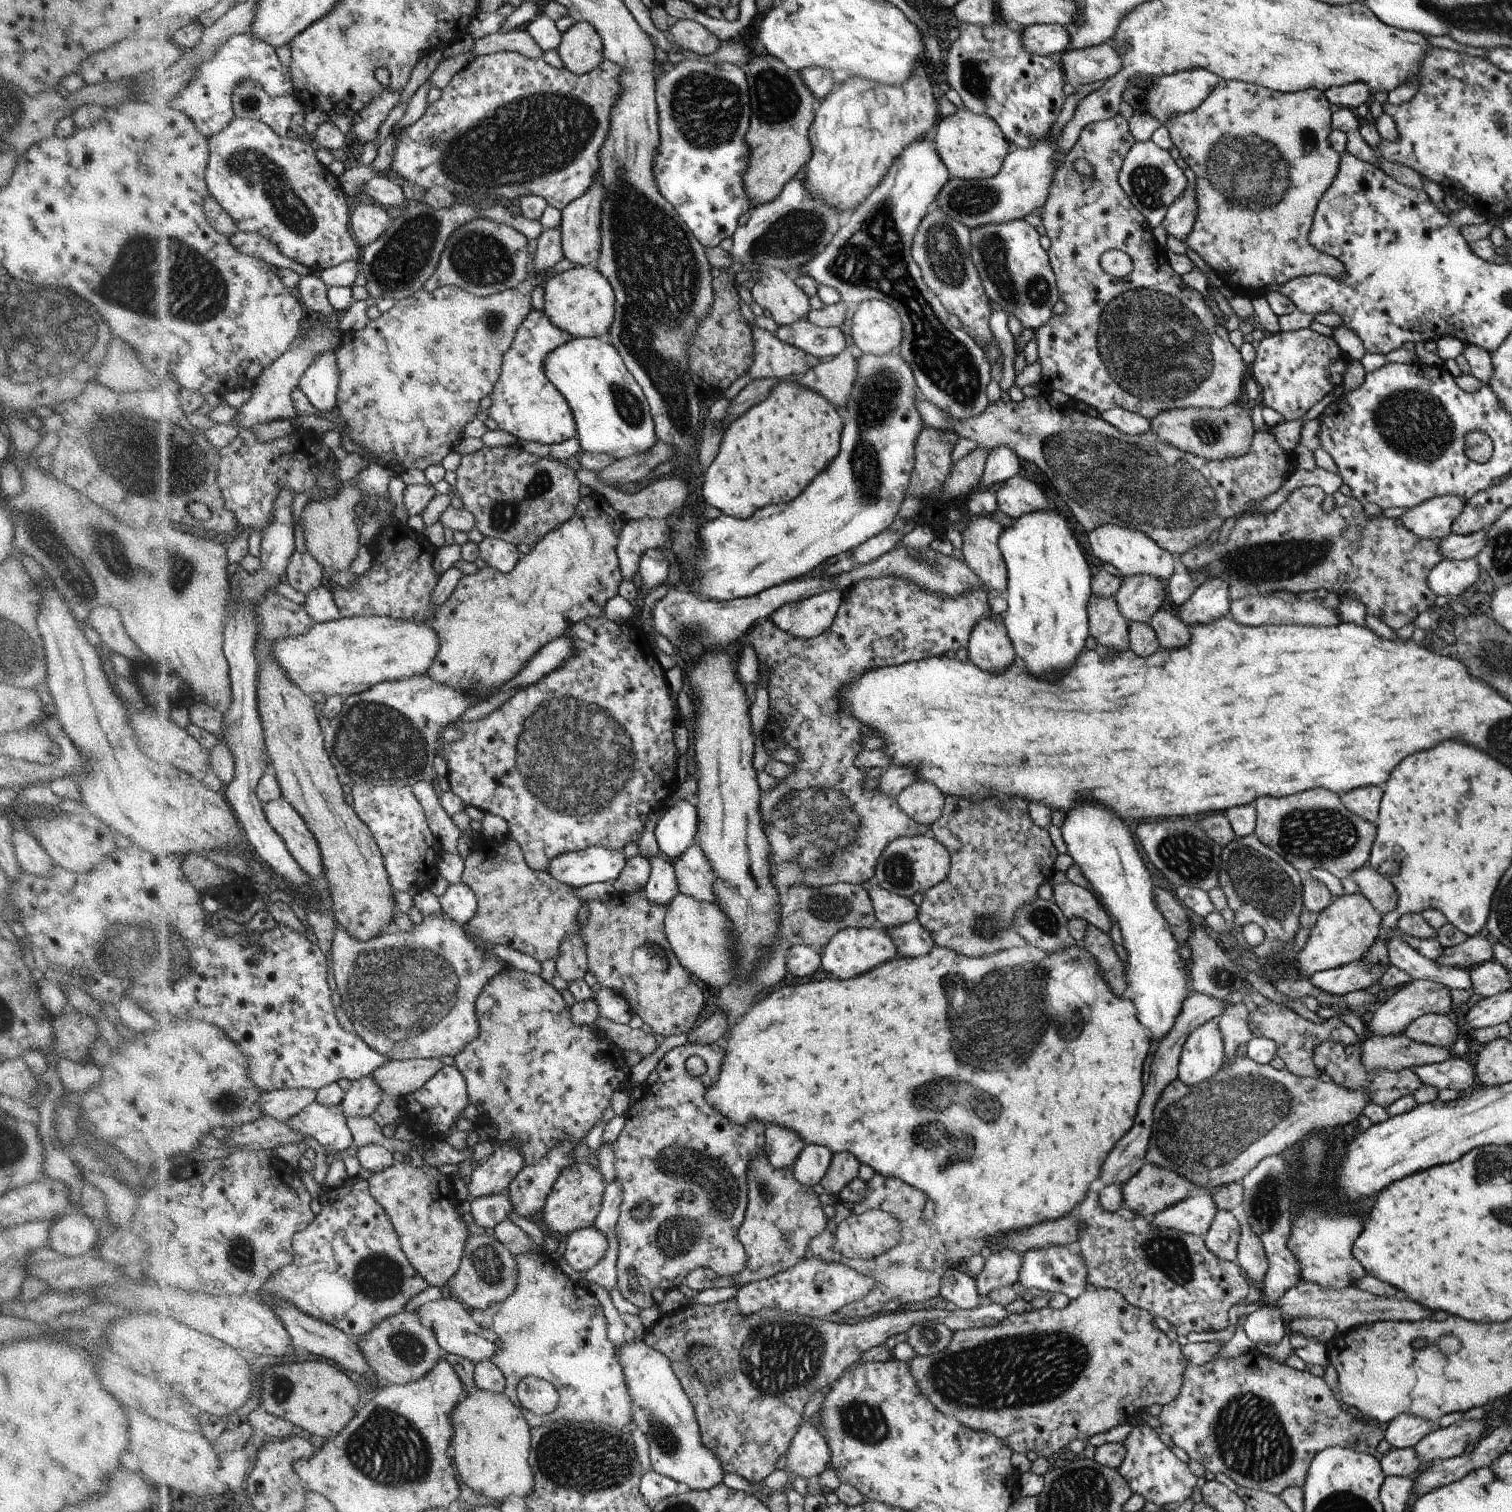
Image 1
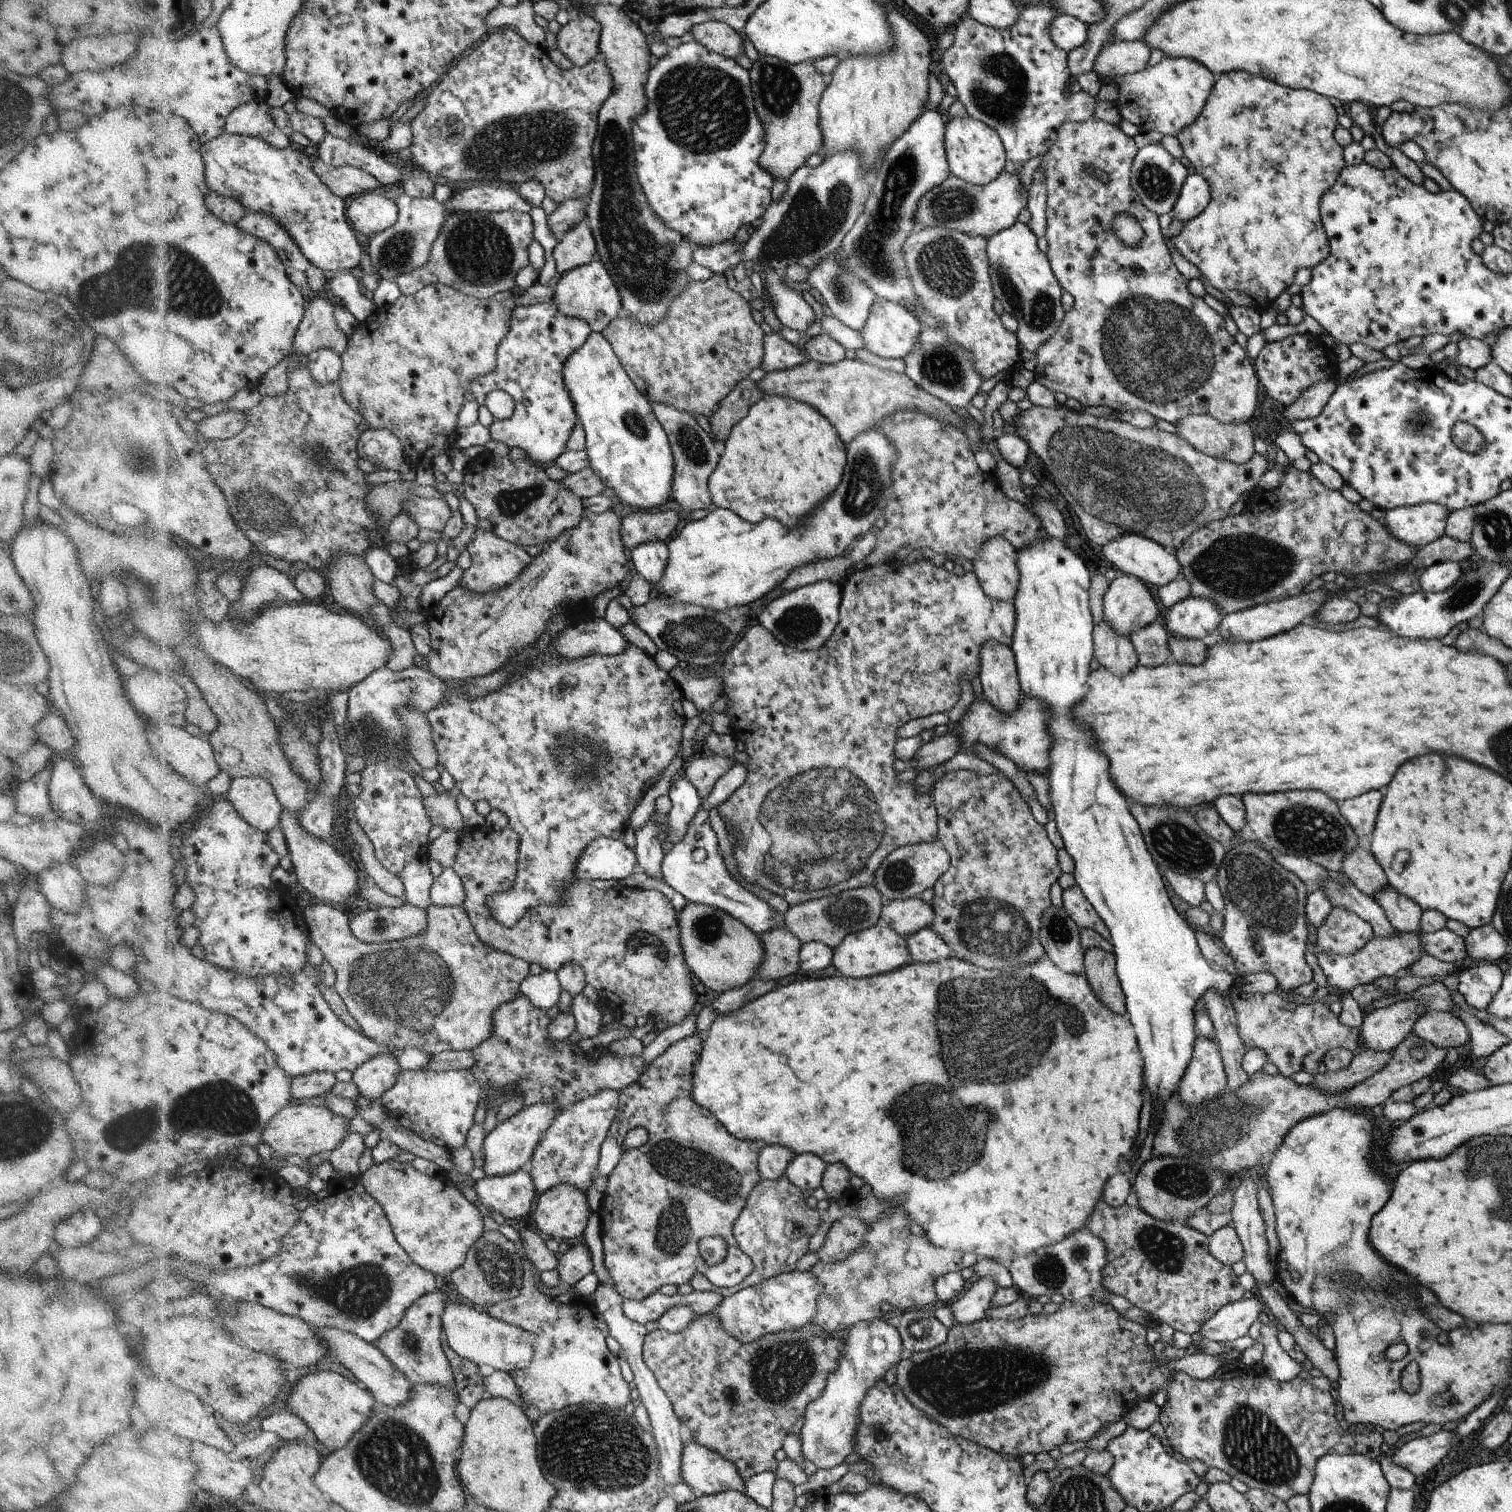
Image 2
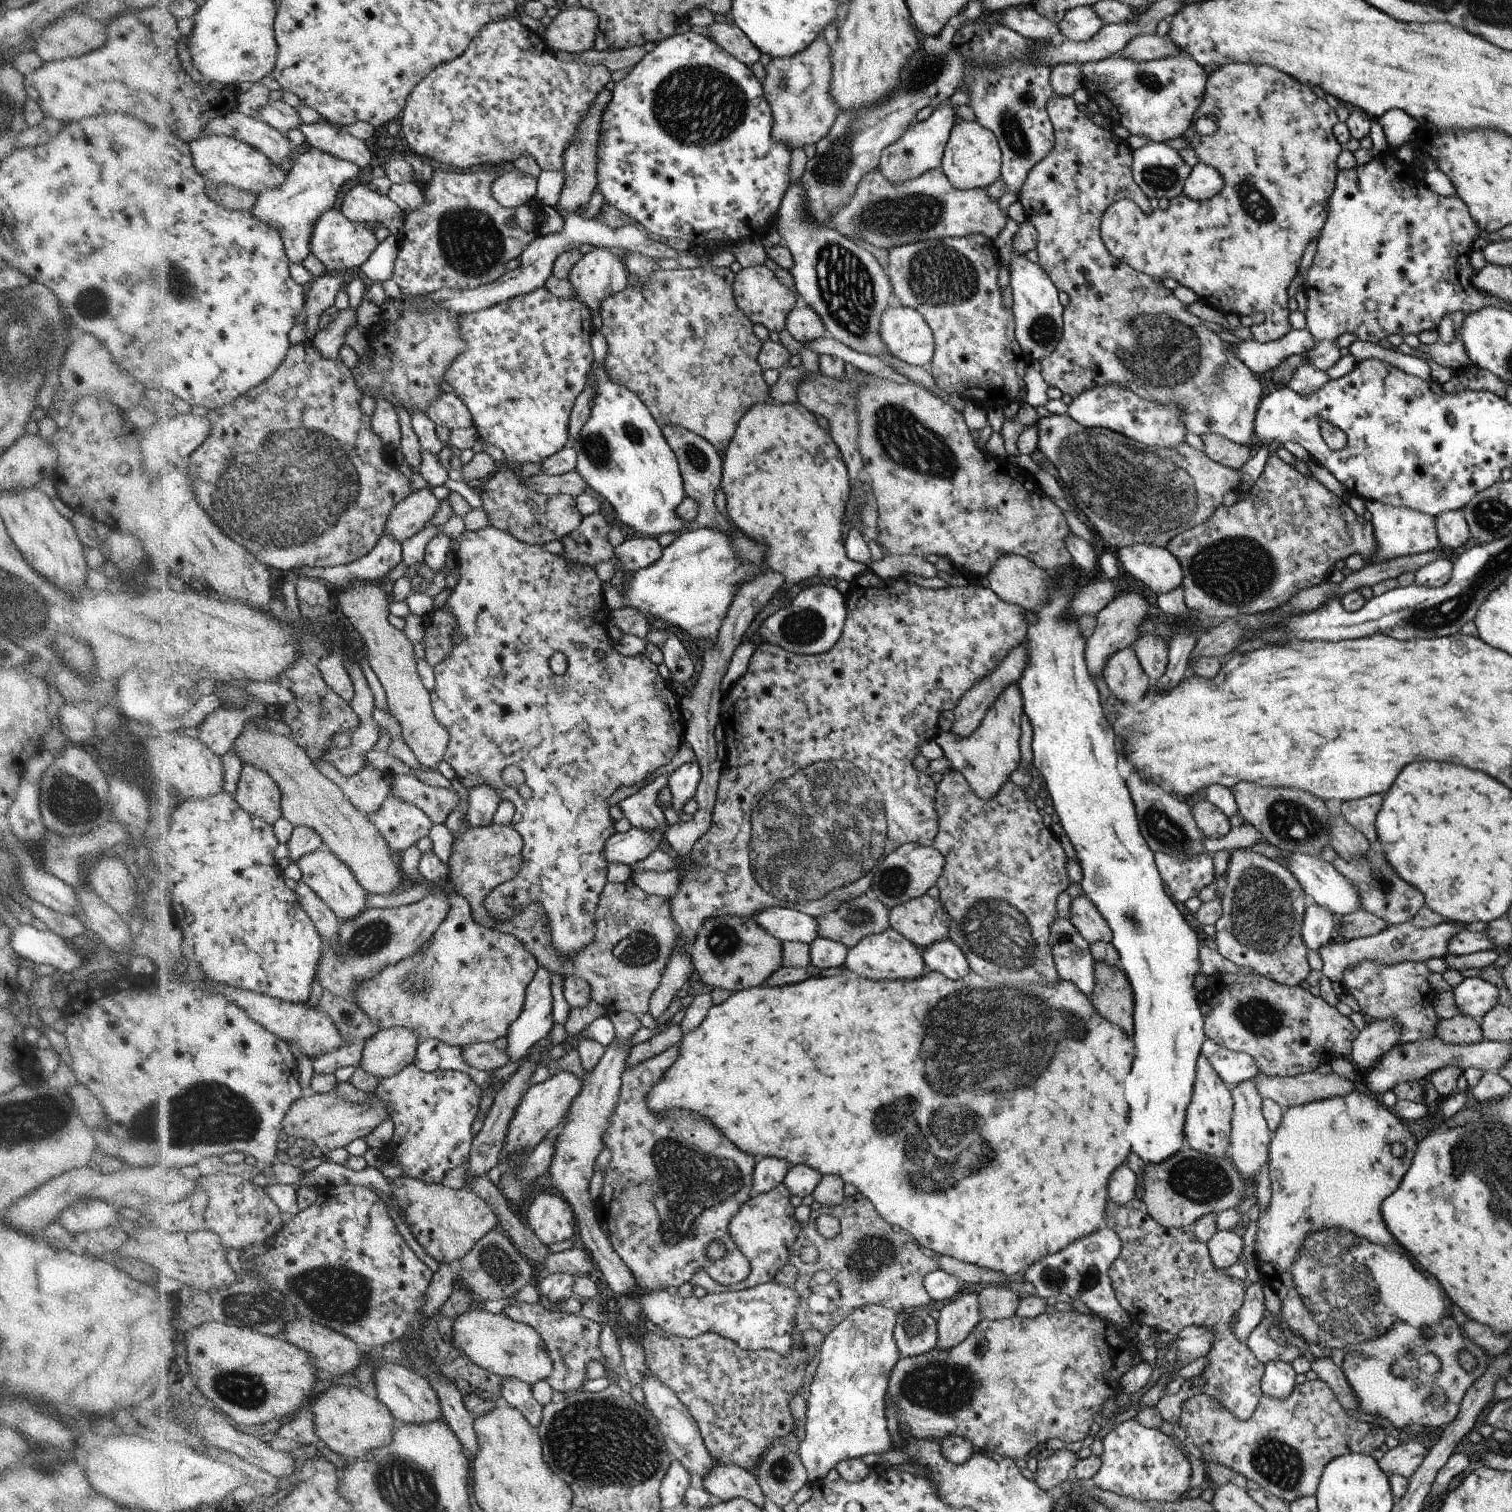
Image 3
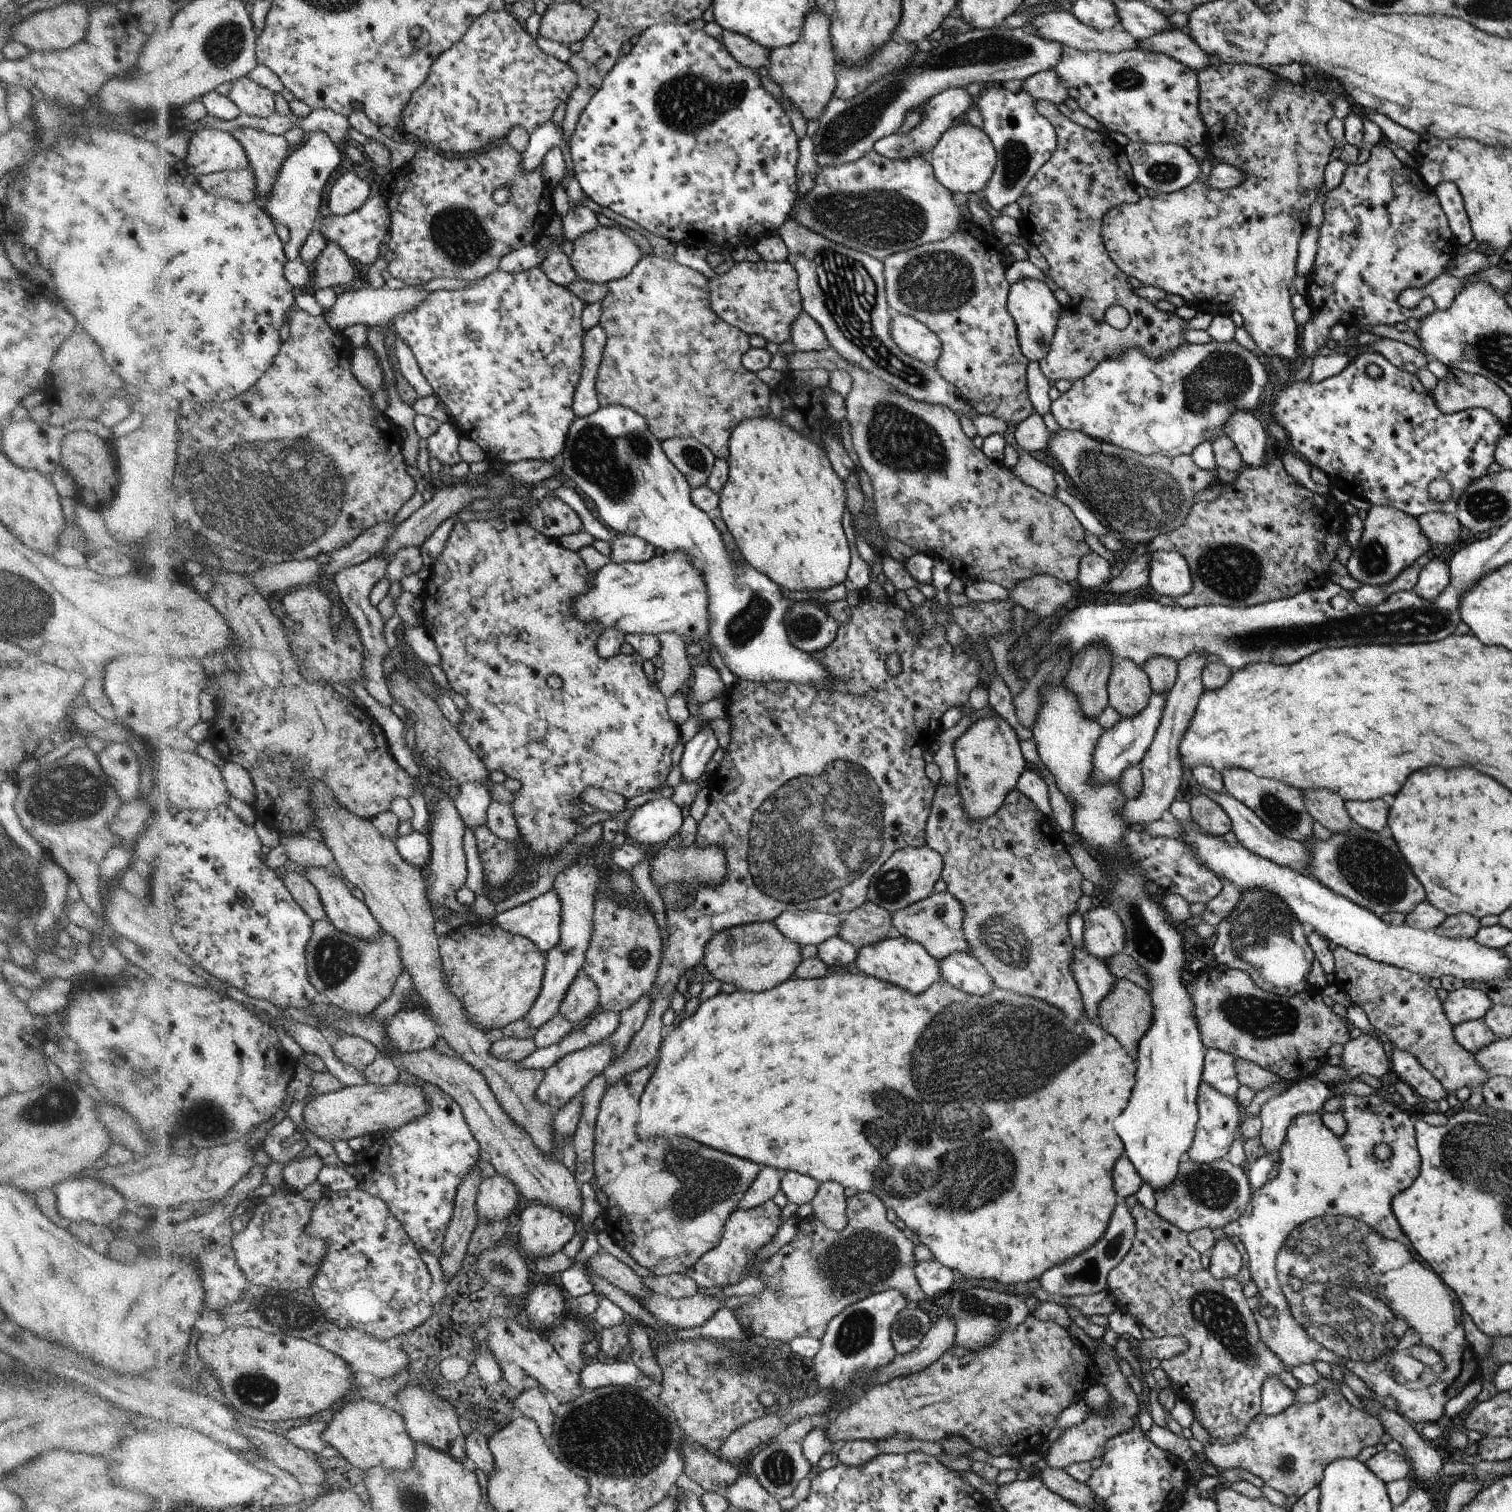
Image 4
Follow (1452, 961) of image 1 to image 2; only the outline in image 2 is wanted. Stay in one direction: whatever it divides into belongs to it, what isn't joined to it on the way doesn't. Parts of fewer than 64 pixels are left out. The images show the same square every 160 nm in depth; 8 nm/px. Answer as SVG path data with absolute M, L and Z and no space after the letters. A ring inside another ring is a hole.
M1491 922L1472 929L1463 939L1467 961L1504 963L1507 960L1507 942L1496 932Z

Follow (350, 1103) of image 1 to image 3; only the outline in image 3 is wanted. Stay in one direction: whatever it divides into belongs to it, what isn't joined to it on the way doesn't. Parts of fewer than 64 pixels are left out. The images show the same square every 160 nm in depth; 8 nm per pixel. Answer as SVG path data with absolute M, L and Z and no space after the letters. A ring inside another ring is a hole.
M406 1027L381 1030L365 1042L365 1053L359 1068L368 1071L380 1082L398 1076L413 1063L420 1042L415 1032Z

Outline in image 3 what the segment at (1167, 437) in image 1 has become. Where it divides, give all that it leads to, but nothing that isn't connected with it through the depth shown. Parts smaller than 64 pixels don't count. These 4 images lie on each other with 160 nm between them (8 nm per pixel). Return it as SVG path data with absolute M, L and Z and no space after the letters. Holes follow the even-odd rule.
M1218 433L1200 435L1203 451L1213 460L1230 468L1242 468L1242 464L1250 458L1252 450L1245 444L1228 440Z

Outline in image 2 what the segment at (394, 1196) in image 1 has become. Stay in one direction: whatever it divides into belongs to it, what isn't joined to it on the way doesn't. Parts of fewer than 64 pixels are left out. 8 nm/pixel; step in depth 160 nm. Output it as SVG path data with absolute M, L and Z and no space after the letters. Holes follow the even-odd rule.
M394 1159L384 1161L363 1173L361 1181L370 1194L377 1197L378 1202L386 1209L397 1239L402 1243L412 1260L420 1268L431 1272L440 1282L446 1281L454 1270L464 1264L468 1249L484 1232L484 1222L482 1222L480 1212L476 1210L474 1204L470 1204L462 1196L460 1190L456 1190L450 1184L444 1184L442 1180L436 1182L434 1175L428 1176L426 1173L421 1173L411 1162L405 1163Z

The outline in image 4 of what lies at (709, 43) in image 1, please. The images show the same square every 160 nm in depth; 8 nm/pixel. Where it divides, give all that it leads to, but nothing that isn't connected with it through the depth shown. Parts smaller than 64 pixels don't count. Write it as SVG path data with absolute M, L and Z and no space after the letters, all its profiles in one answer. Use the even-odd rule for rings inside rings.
M724 29L722 40L728 51L737 59L738 64L748 68L768 68L770 50L753 41L750 37Z

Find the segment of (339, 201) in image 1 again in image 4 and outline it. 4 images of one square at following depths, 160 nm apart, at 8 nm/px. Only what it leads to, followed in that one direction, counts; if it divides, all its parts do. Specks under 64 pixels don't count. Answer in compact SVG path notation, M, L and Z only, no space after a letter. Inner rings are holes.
M203 128L192 139L187 165L197 175L251 168L249 152L229 131ZM382 193L368 200L360 210L352 214L344 216L330 214L329 217L322 219L320 223L322 224L322 232L329 240L329 244L338 242L352 260L358 260L366 267L371 267L372 264L376 264L376 260L380 256L380 244L386 240L386 236L391 234L393 216L389 201Z

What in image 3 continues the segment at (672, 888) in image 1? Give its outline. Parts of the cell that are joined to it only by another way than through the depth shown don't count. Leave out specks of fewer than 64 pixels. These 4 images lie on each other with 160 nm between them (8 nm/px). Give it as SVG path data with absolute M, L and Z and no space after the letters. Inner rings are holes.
M658 776L656 780L643 787L637 794L618 803L634 829L654 833L667 824L662 809L656 803L658 792L664 787L668 787L668 777Z

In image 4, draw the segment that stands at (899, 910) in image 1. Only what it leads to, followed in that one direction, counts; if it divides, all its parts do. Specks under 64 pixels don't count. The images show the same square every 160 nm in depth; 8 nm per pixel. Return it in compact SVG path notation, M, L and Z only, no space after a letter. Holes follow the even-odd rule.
M948 892L932 894L900 911L893 912L893 930L895 934L922 944L930 956L941 961L953 952L969 952L969 942L965 939L962 928L964 916L964 906L955 896Z

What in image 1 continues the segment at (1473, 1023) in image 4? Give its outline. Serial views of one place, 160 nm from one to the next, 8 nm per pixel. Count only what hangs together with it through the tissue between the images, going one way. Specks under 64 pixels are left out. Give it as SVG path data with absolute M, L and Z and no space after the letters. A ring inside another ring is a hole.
M1428 1013L1413 1020L1402 1033L1417 1043L1452 1048L1459 1034L1460 1024L1452 1022L1448 1015Z

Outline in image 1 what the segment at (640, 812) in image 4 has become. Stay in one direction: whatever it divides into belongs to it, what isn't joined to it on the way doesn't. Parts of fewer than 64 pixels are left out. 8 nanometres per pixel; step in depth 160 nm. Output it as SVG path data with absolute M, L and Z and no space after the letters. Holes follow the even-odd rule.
M593 846L584 851L558 855L550 862L546 872L562 884L578 888L596 882L615 881L625 864L622 852Z

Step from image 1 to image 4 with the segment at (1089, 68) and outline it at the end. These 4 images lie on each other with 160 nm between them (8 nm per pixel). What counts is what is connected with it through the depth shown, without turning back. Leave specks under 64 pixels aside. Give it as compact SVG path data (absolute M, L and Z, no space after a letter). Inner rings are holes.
M1185 29L1163 30L1150 38L1140 40L1137 46L1147 53L1166 53L1182 64L1189 65L1199 74L1209 64L1210 56L1199 48Z

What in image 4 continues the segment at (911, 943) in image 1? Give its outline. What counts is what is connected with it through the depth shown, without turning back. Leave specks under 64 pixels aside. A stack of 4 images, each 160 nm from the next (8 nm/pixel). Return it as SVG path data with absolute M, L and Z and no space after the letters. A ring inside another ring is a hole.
M953 952L938 964L942 979L971 995L985 995L996 987L985 965L970 952Z

